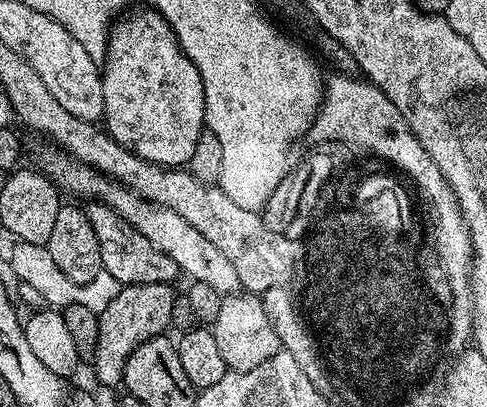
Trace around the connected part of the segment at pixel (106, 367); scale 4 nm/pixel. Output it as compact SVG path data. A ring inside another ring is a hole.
M127 284L98 313L100 338L92 361L94 376L102 384L122 384L126 360L145 340L163 335L174 316L174 284Z

